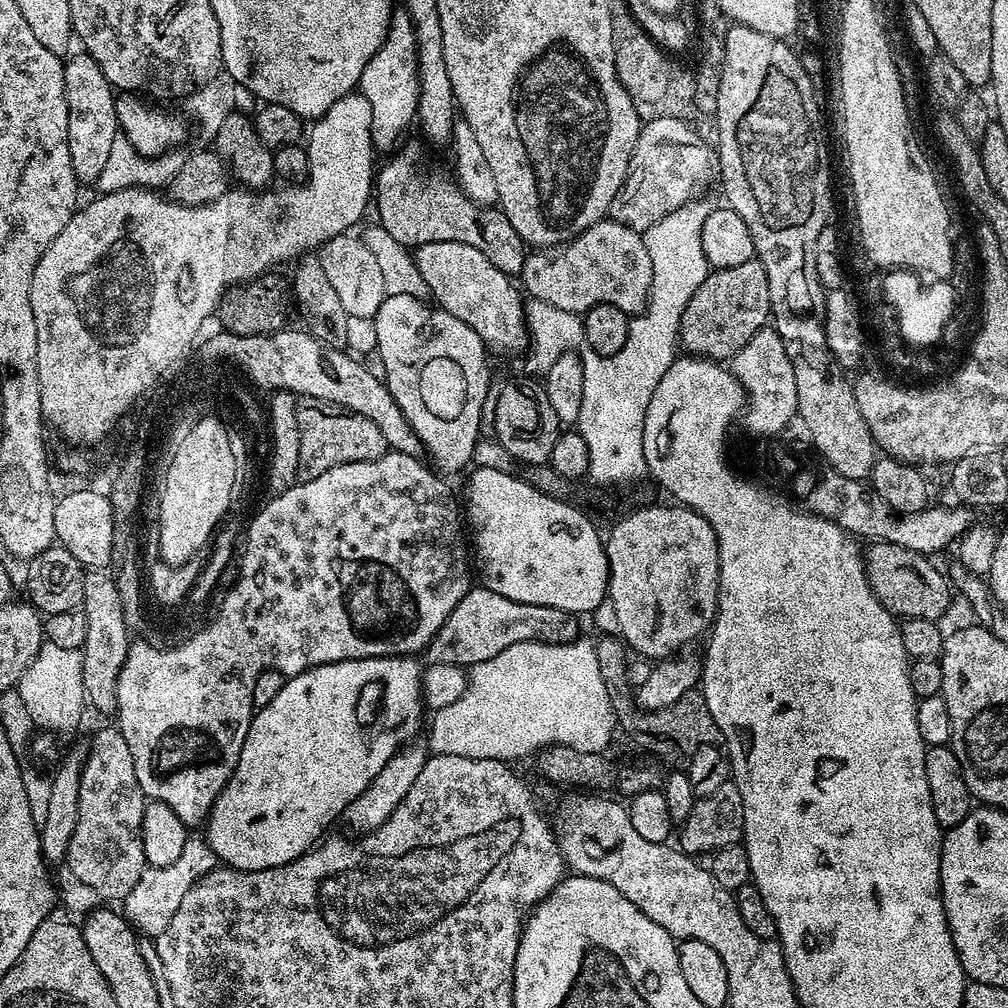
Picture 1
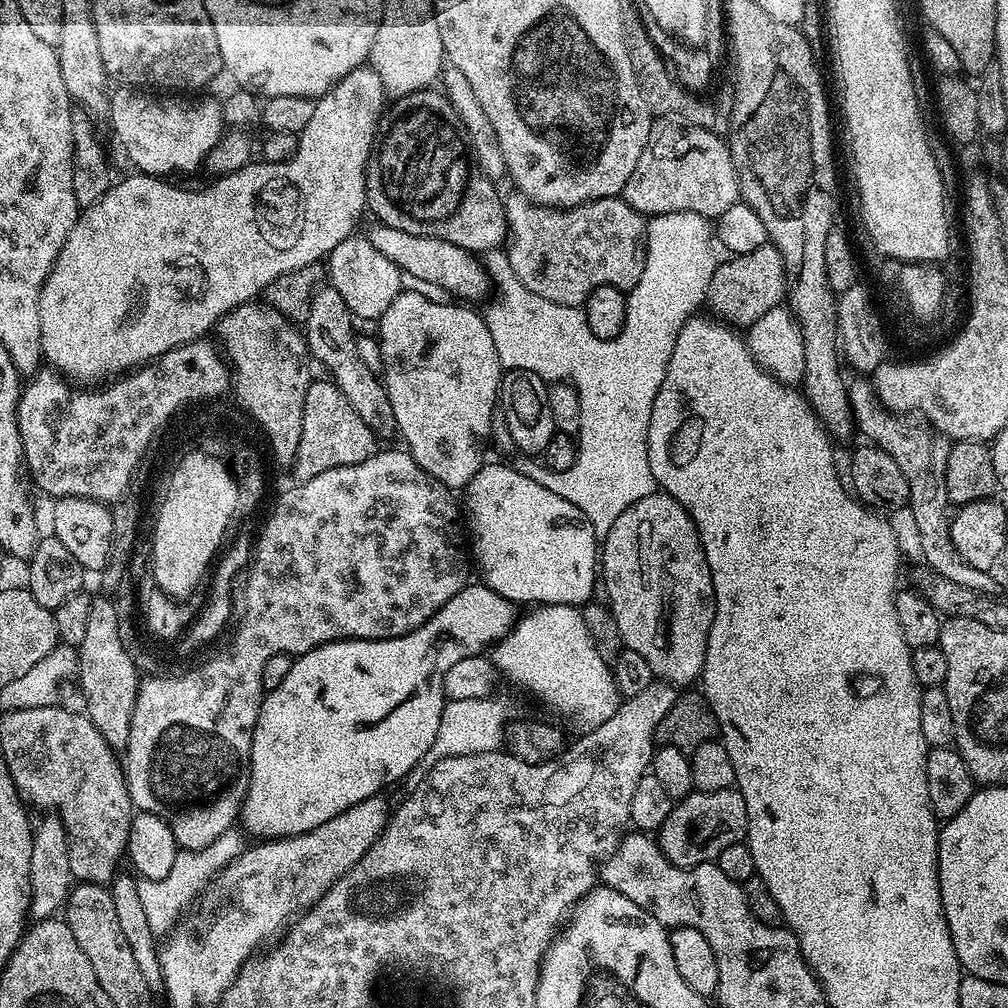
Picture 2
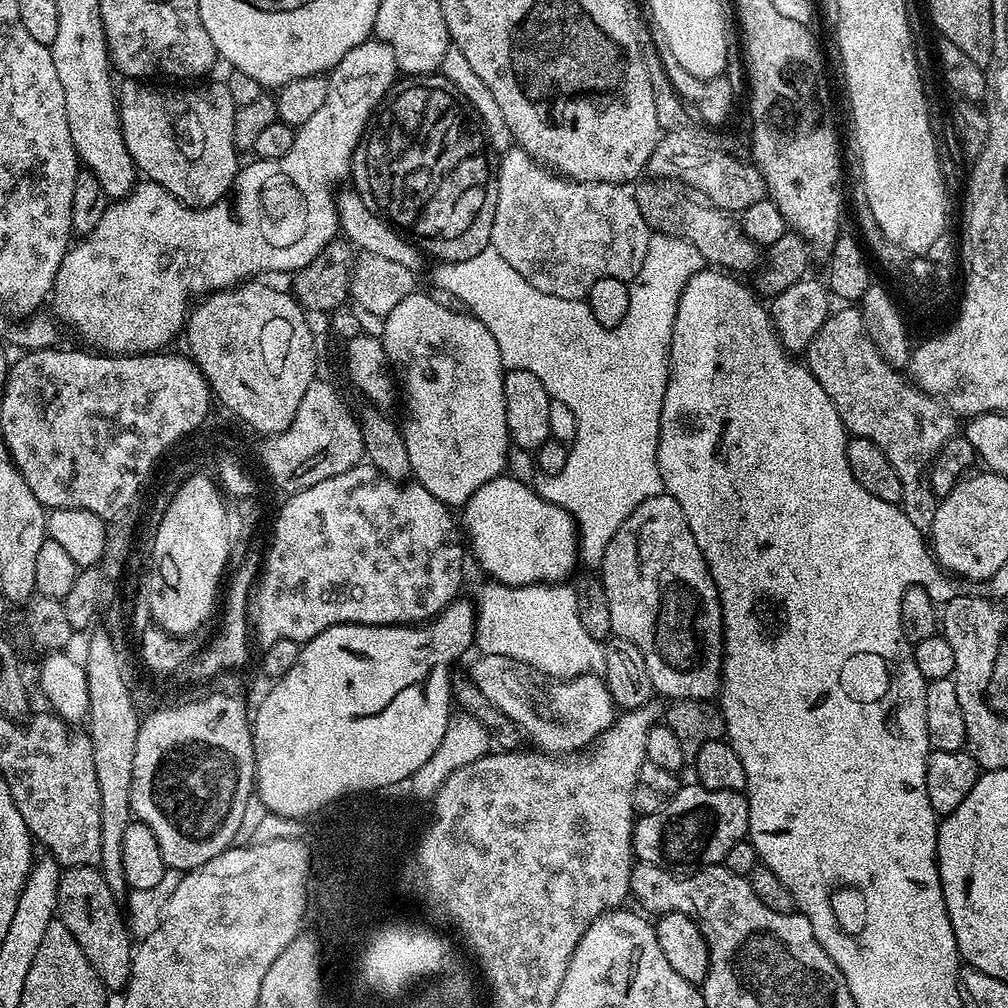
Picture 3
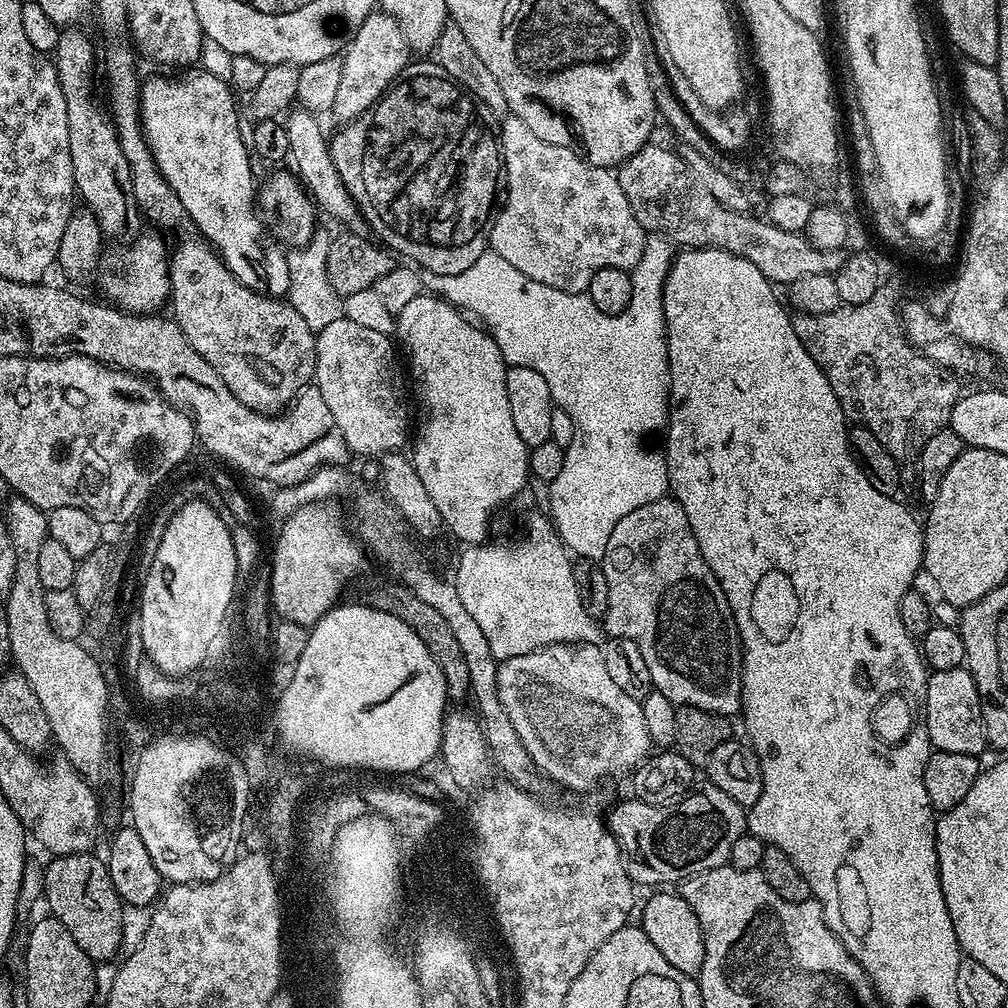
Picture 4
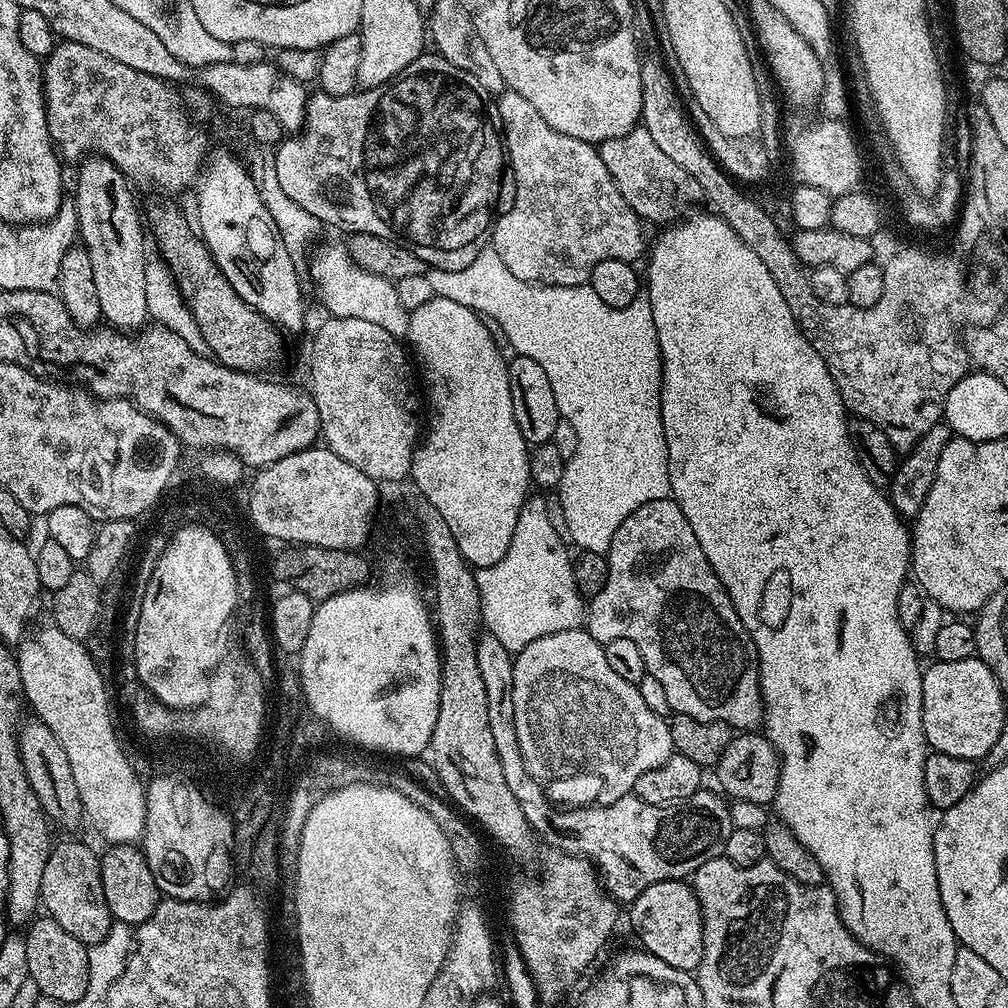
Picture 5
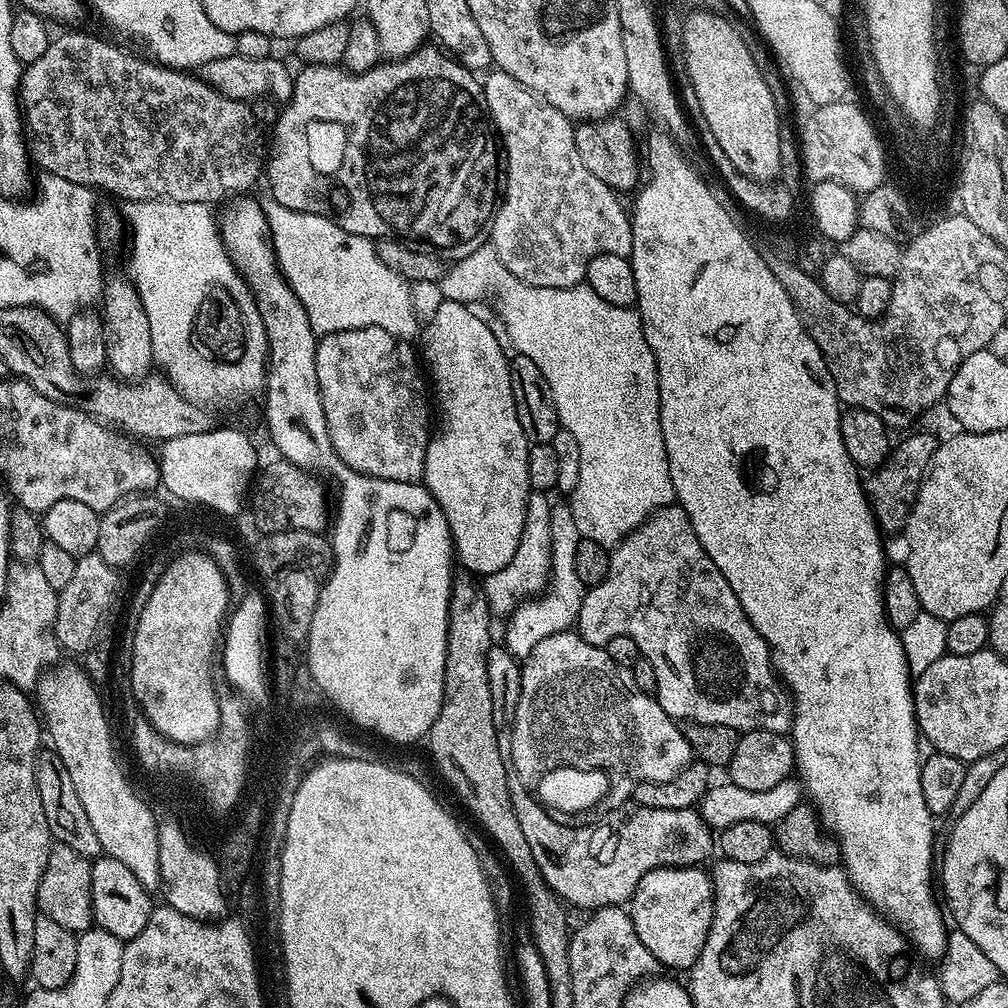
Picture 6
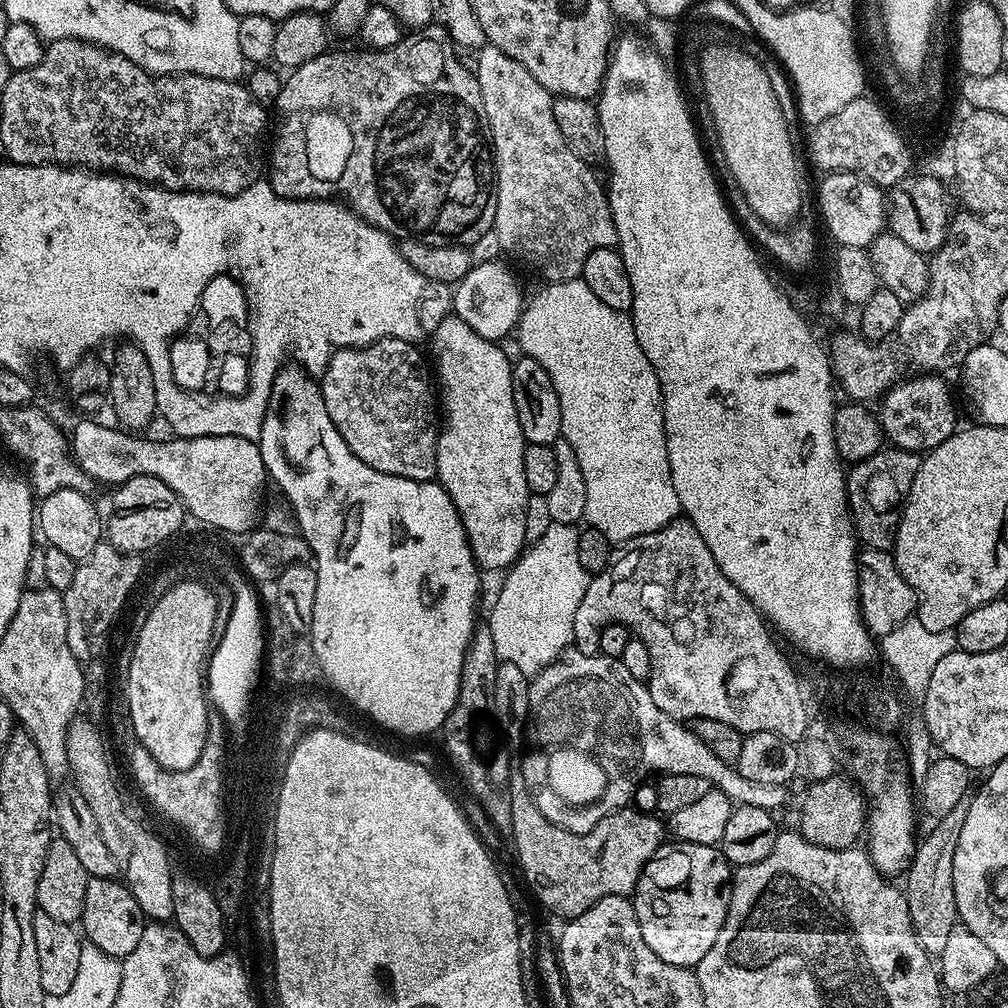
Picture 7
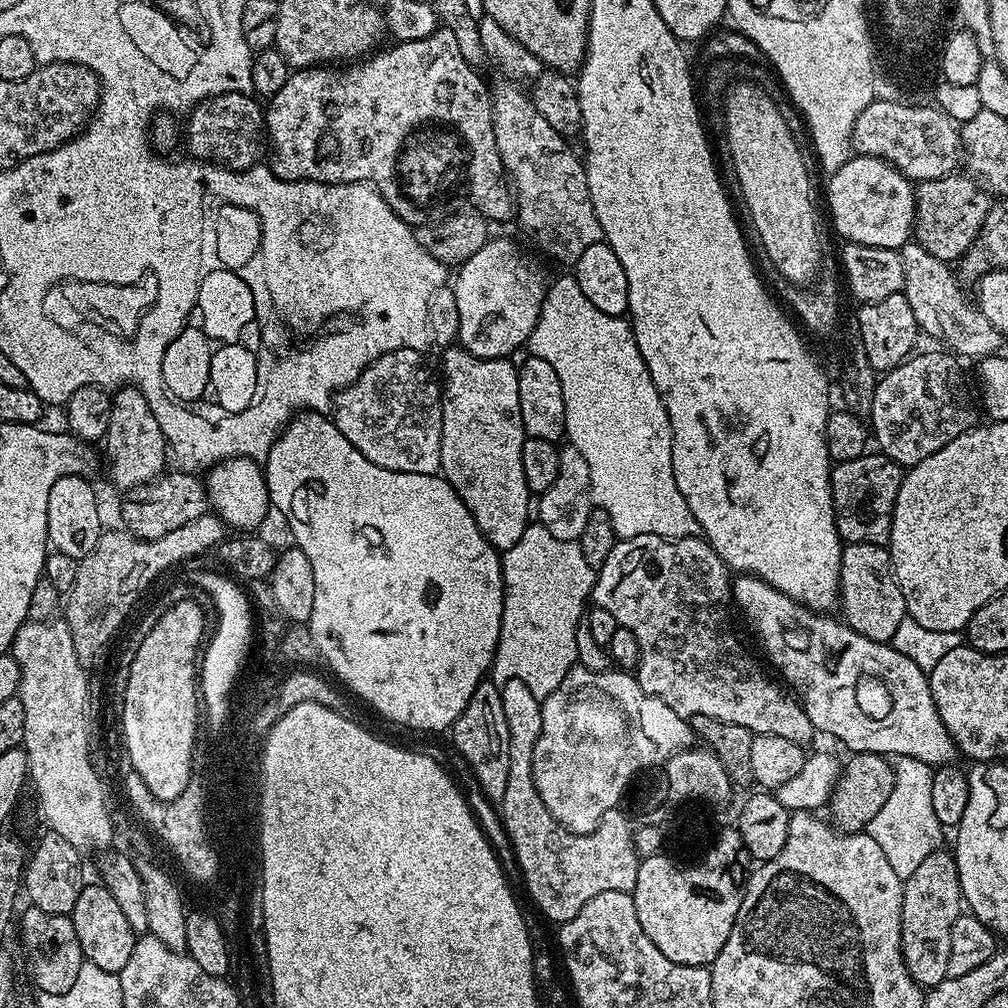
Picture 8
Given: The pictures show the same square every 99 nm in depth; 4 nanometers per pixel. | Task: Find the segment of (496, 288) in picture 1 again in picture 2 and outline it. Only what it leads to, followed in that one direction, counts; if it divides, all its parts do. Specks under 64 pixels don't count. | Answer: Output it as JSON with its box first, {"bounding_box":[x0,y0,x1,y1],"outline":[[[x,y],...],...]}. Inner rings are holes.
{"bounding_box":[366,222,486,302],"outline":[[[379,222],[366,232],[366,237],[383,257],[388,258],[394,266],[406,275],[416,275],[426,282],[434,283],[449,292],[452,298],[460,302],[483,301],[486,273],[484,265],[473,253],[465,248],[454,246],[442,238],[430,238],[426,234],[406,234],[406,230],[394,230],[394,226],[386,226]]]}

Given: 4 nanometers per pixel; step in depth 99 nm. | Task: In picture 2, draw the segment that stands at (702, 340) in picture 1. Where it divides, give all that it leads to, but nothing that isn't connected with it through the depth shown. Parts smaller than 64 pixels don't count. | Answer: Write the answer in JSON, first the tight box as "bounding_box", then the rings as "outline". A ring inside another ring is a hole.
{"bounding_box":[708,242,787,328],"outline":[[[770,242],[750,254],[730,256],[717,265],[708,287],[708,306],[719,319],[747,328],[767,311],[783,303],[787,295],[787,272],[781,252]]]}

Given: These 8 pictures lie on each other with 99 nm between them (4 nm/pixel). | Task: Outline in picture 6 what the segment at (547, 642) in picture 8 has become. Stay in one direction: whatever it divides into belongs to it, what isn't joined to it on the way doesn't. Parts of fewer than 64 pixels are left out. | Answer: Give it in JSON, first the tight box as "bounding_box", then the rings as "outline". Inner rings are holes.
{"bounding_box":[503,503,586,658],"outline":[[[553,503],[550,510],[550,534],[552,535],[552,575],[548,577],[548,587],[543,592],[523,600],[512,611],[512,615],[507,617],[505,623],[508,625],[504,628],[503,647],[517,658],[527,658],[530,650],[534,650],[534,646],[538,646],[538,642],[542,642],[542,638],[550,638],[550,634],[569,631],[580,618],[580,607],[584,601],[586,586],[582,582],[582,578],[578,578],[578,558],[576,555],[578,554],[578,542],[582,537],[578,526],[574,523],[571,503]]]}

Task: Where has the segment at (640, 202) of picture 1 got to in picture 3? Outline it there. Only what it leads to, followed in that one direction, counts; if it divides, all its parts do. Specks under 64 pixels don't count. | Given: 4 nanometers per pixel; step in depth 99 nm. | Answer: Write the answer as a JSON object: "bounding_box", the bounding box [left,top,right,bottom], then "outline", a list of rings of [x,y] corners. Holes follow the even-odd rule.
{"bounding_box":[647,129,767,214],"outline":[[[685,129],[670,130],[656,141],[648,159],[647,173],[654,178],[672,179],[686,184],[712,207],[739,214],[754,202],[767,199],[767,188],[759,173],[747,170],[741,159],[728,155],[719,147],[710,147],[689,135]]]}

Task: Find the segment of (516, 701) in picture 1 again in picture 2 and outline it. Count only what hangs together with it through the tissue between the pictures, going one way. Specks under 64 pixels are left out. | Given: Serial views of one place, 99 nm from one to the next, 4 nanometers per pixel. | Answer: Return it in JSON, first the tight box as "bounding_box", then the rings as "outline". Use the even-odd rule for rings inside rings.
{"bounding_box":[406,604,622,789],"outline":[[[541,604],[533,607],[524,617],[517,619],[512,629],[491,649],[490,659],[501,673],[504,672],[516,684],[528,692],[541,696],[550,707],[564,716],[573,716],[584,726],[595,726],[606,722],[614,710],[618,710],[622,699],[612,677],[609,661],[603,660],[586,630],[583,611],[571,604]],[[474,698],[473,700],[448,700],[442,710],[442,722],[438,726],[438,734],[434,734],[434,742],[430,742],[430,750],[418,758],[418,762],[408,771],[406,784],[409,789],[417,788],[442,762],[442,758],[458,758],[466,754],[482,754],[495,752],[501,747],[504,738],[506,715],[504,708],[496,698]]]}

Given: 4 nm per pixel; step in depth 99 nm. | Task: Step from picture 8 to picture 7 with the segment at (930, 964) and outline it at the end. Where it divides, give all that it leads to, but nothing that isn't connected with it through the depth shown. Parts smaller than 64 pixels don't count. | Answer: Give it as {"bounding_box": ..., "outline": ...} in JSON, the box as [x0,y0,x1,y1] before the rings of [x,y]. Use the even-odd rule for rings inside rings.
{"bounding_box":[902,799,968,958],"outline":[[[965,799],[958,802],[958,806],[954,806],[954,810],[950,810],[950,814],[946,814],[946,818],[935,821],[931,825],[933,828],[925,836],[923,833],[922,839],[917,843],[916,853],[912,855],[912,865],[909,866],[906,873],[908,881],[902,884],[902,891],[910,906],[912,925],[918,934],[918,942],[933,958],[938,958],[942,954],[950,930],[954,930],[954,926],[958,923],[956,899],[954,898],[954,854],[958,846],[958,834],[962,834],[962,822],[966,822],[967,813],[968,800]]]}

